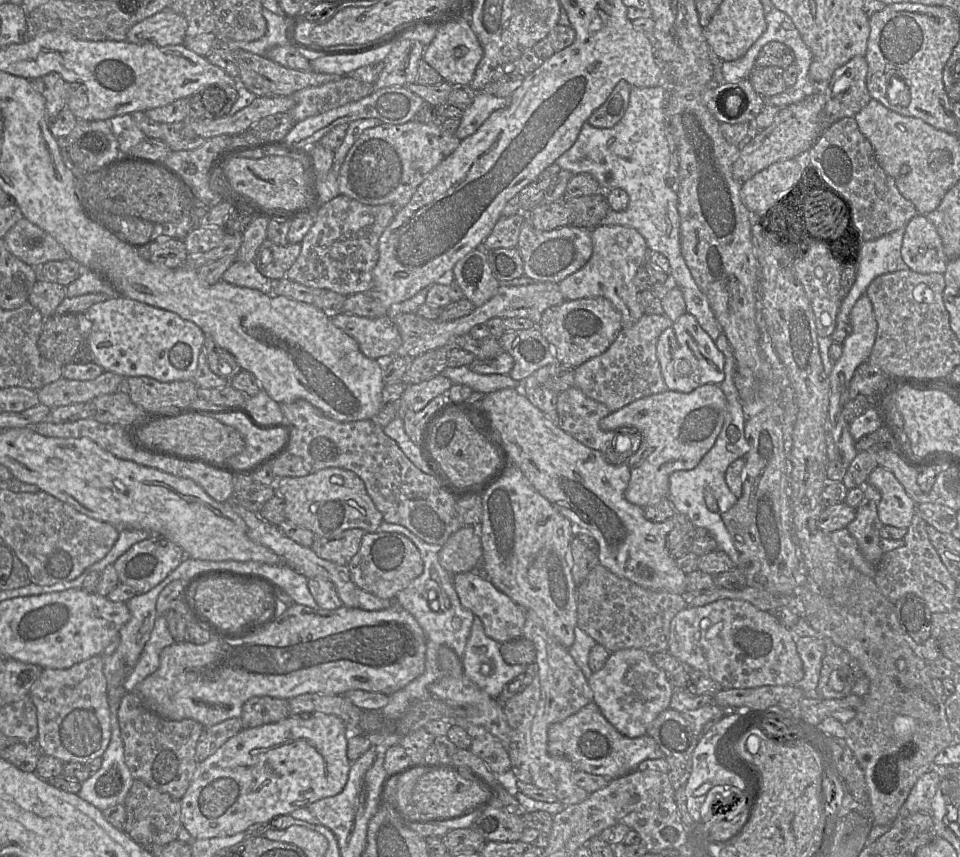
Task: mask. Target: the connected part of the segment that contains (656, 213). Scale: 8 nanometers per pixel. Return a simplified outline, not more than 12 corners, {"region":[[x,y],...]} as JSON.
{"region":[[632,87],[614,127],[586,121],[555,163],[621,188],[601,225],[669,260],[687,312],[721,327],[681,250],[666,89]]}

